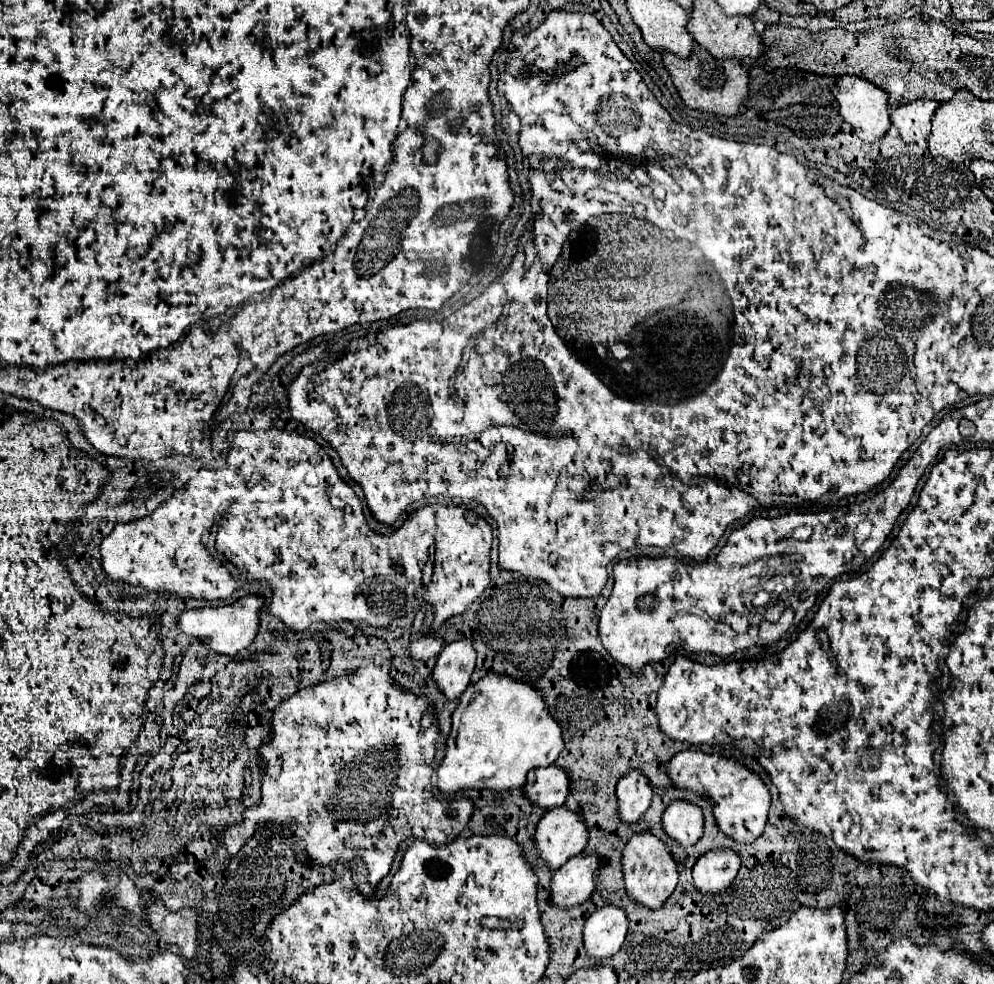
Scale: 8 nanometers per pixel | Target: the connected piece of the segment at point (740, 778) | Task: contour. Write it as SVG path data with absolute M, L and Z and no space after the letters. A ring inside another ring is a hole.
M689 749L673 755L669 763L665 763L665 771L675 787L711 799L713 817L723 835L731 837L735 843L753 843L761 837L771 805L769 789L753 771L743 767L739 761Z

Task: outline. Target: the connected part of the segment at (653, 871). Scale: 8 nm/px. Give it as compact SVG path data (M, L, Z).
M635 833L629 839L629 843L623 849L621 867L623 867L625 893L641 907L647 907L651 911L661 909L667 903L667 899L671 897L671 893L675 891L677 877L679 877L677 865L673 861L671 853L665 849L665 845L651 833Z

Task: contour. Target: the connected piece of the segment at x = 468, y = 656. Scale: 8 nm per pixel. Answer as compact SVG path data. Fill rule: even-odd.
M461 639L443 647L433 667L431 679L435 687L449 701L453 701L467 689L473 669L475 669L475 649L469 639Z

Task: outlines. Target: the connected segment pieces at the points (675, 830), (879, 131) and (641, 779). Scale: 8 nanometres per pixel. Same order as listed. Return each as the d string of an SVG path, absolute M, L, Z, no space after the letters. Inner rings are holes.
M673 801L661 819L663 831L679 845L679 847L691 847L699 841L703 833L703 815L701 809L693 803L685 801Z
M845 75L839 77L837 85L833 87L833 95L839 101L839 113L841 117L855 129L855 133L865 141L865 143L875 143L881 137L885 137L887 129L891 127L891 113L887 105L887 95L883 89L873 85L871 81L865 81L861 77Z
M629 771L617 783L617 803L619 819L627 825L635 825L651 803L651 787L641 771Z

